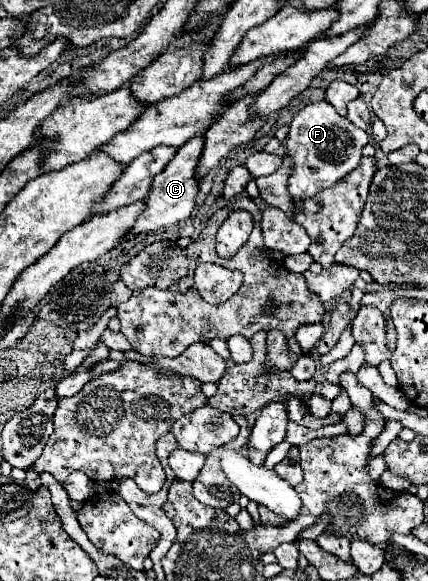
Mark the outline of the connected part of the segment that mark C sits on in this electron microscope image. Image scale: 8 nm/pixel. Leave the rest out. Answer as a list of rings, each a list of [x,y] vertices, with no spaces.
[[[193,136],[193,140],[189,140],[189,144],[183,144],[175,158],[165,166],[165,170],[161,174],[155,176],[153,180],[153,188],[147,196],[147,210],[137,218],[133,230],[127,234],[127,238],[141,234],[141,232],[153,232],[157,228],[165,228],[165,226],[173,226],[185,218],[191,216],[193,208],[195,208],[195,200],[199,194],[199,184],[201,180],[197,180],[195,172],[197,172],[197,160],[201,160],[201,148],[205,146],[205,138],[203,136]]]

